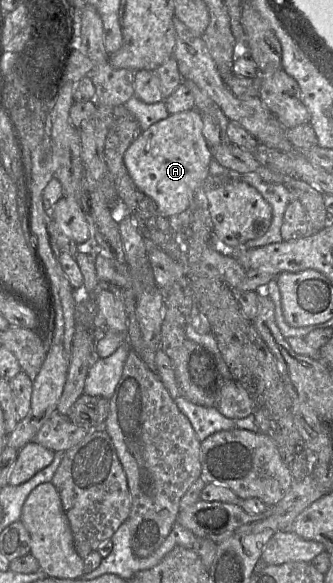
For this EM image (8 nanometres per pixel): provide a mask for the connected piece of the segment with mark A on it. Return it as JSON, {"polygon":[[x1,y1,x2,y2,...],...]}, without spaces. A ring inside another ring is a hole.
{"polygon":[[196,109,169,114,167,118,142,131,123,156,126,170,135,186,155,202,157,212,161,216,169,218,186,211,193,205,194,198,207,189,210,183,209,164,213,158,202,130,201,113]]}

